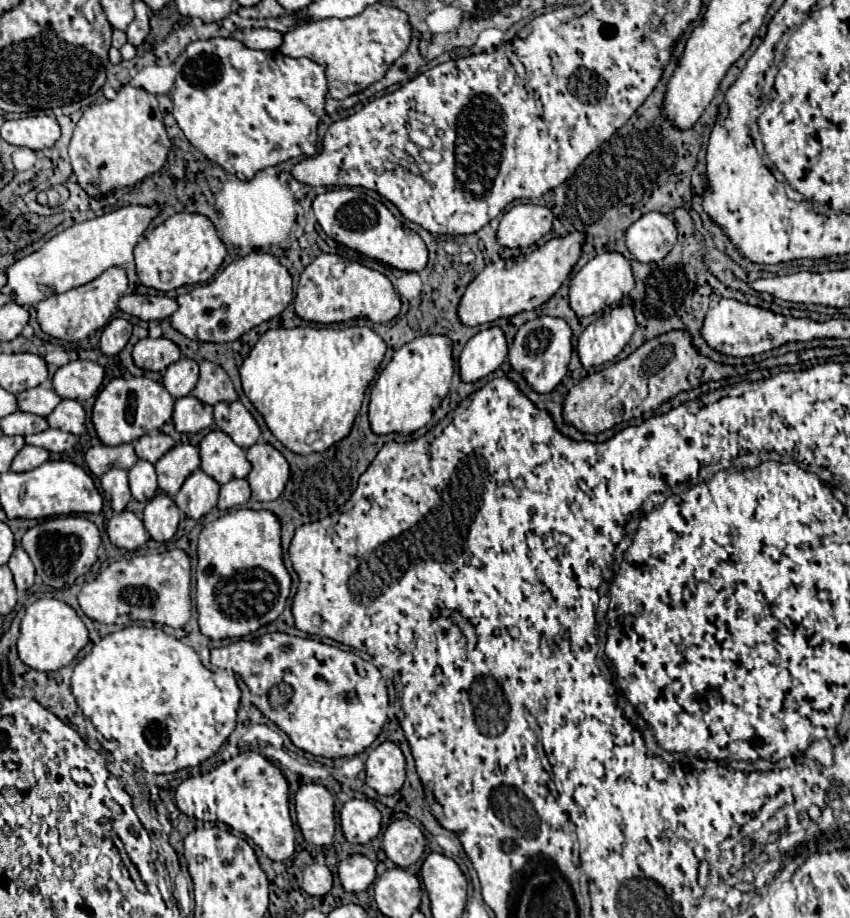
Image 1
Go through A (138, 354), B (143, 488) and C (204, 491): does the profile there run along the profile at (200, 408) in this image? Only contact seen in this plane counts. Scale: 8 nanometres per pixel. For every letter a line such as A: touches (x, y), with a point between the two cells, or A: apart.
A: apart
B: apart
C: apart

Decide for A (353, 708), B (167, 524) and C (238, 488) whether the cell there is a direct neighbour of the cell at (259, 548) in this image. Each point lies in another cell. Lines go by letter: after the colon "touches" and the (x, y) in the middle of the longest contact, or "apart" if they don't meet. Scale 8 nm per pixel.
A: touches (244, 637)
B: apart
C: touches (230, 510)

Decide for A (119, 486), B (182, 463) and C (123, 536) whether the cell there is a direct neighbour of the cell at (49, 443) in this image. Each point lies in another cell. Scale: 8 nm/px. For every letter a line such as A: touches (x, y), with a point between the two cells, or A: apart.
A: apart
B: apart
C: apart

